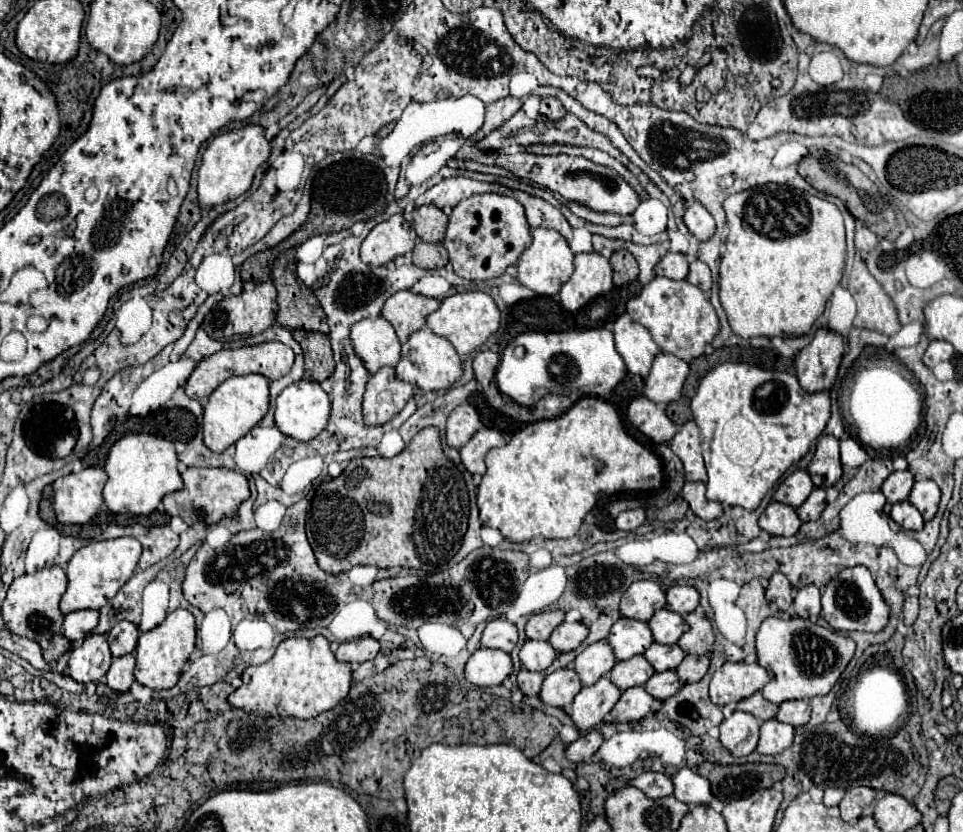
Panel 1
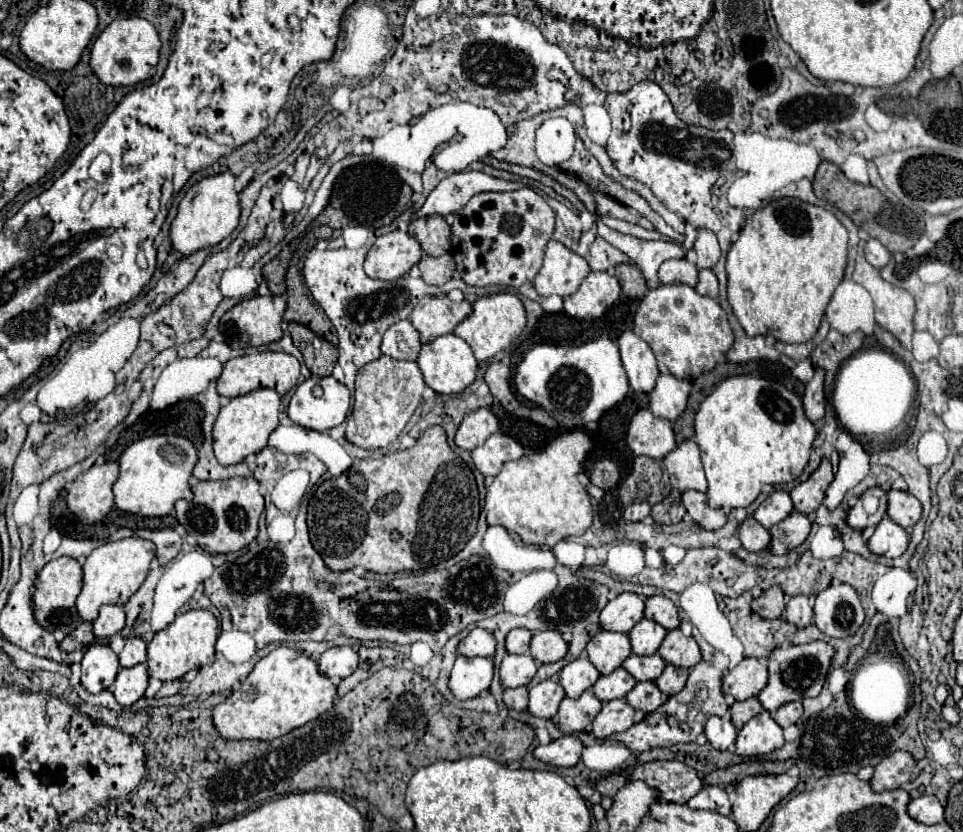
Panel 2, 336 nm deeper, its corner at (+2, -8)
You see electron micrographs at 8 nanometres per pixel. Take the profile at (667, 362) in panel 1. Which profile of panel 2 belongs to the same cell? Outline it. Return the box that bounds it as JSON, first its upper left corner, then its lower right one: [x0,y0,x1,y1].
[650,375,690,421]

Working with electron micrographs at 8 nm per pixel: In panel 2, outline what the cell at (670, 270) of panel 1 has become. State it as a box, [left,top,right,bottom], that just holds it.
[658,259,698,287]

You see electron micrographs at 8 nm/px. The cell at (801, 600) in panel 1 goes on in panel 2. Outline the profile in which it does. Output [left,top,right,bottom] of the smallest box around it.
[786,595,814,627]

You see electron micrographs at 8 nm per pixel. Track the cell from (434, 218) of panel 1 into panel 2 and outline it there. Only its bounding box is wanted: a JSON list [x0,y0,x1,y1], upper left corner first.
[408,215,450,257]

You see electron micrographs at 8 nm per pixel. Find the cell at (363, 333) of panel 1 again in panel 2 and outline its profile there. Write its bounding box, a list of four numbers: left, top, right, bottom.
[382,321,420,361]

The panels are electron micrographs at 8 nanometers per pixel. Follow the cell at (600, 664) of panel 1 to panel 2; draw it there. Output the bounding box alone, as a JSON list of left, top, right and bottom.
[560,657,600,699]

